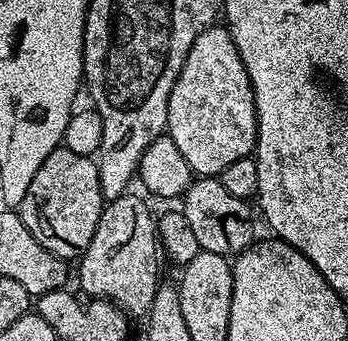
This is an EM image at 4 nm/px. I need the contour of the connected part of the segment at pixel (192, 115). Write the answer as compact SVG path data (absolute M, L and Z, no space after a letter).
M212 24L193 40L169 96L166 133L199 176L222 175L229 164L254 155L257 114L253 88L226 25Z

